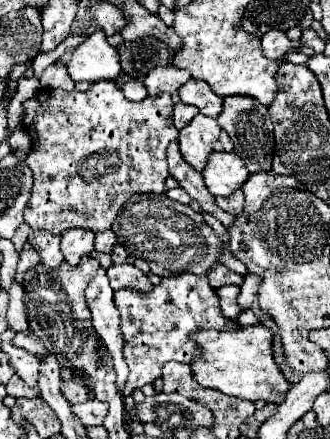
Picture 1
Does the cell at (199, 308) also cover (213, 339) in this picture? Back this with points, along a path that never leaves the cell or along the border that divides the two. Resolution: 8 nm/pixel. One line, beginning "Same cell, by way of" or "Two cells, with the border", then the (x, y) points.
Two cells, with the border (191, 365), (197, 359), (203, 358), (200, 347), (191, 337), (192, 334), (200, 333), (200, 330), (205, 329), (234, 331), (240, 330), (243, 327)

